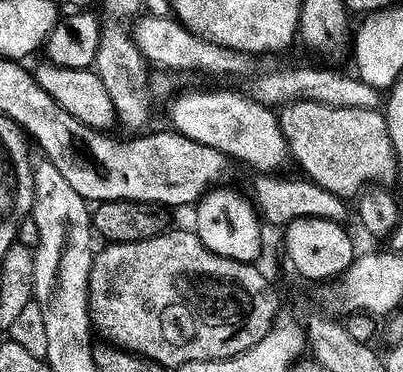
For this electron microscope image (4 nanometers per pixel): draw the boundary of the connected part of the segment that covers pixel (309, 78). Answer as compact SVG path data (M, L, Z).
M287 69L279 73L267 73L263 77L258 76L257 81L251 90L253 100L261 105L270 107L284 107L293 105L296 101L310 101L311 103L319 103L327 107L339 107L340 109L378 109L383 105L382 90L371 87L367 83L363 83L356 76L347 77L341 73L335 73L331 69Z

